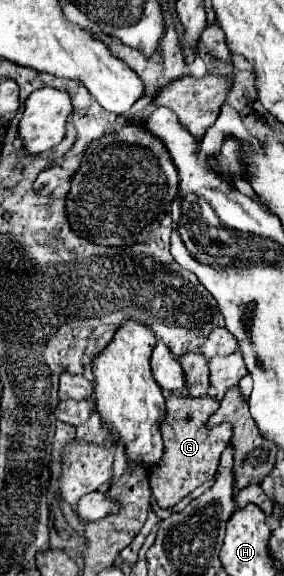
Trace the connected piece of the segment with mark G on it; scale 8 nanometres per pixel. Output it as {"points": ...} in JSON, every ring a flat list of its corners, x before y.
{"points":[[170,394,166,398,166,418,162,422,162,438,166,452,162,460,148,470,150,490,160,508,176,506,182,498,186,498,204,482,212,480,212,476,216,474,220,454,226,450,232,436,230,424,218,424,214,428,206,426,208,418,216,412,216,408,218,402,212,400,210,396,192,398]]}

